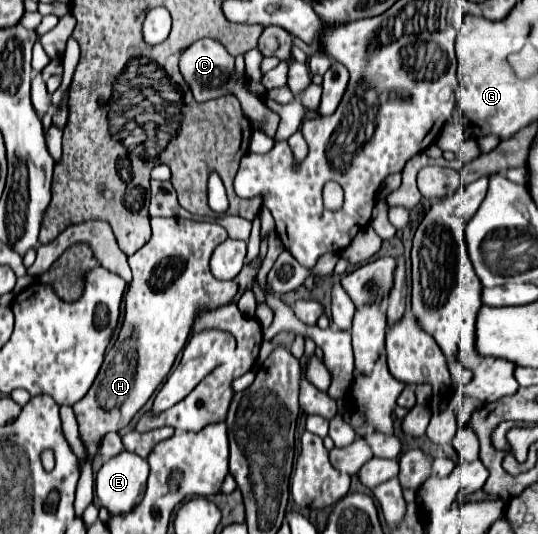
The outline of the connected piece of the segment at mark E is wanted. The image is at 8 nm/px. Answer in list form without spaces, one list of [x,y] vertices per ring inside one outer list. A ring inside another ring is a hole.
[[[128,451],[112,457],[96,475],[100,505],[110,513],[110,517],[130,513],[140,503],[140,497],[146,489],[146,477],[146,459]]]

